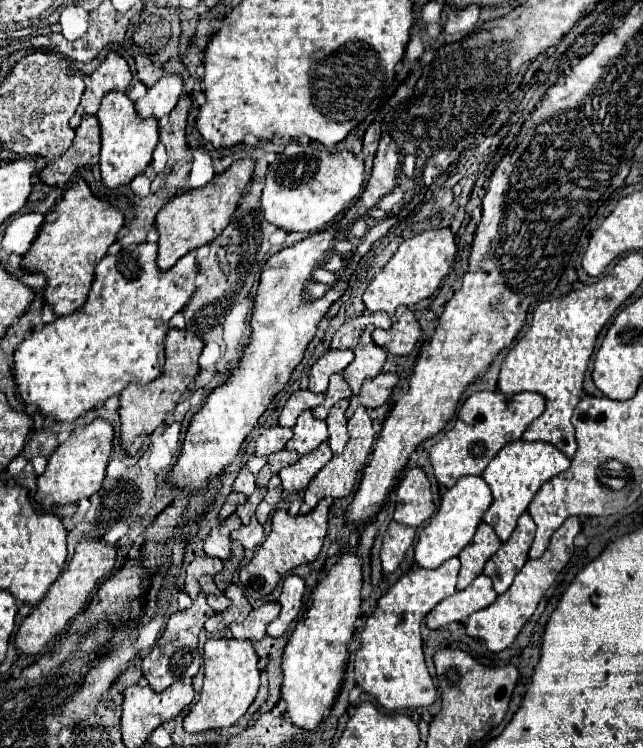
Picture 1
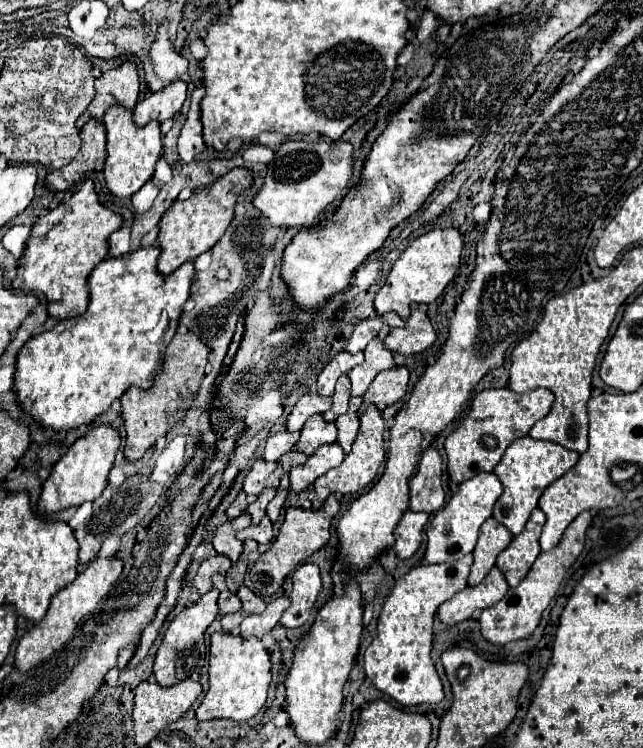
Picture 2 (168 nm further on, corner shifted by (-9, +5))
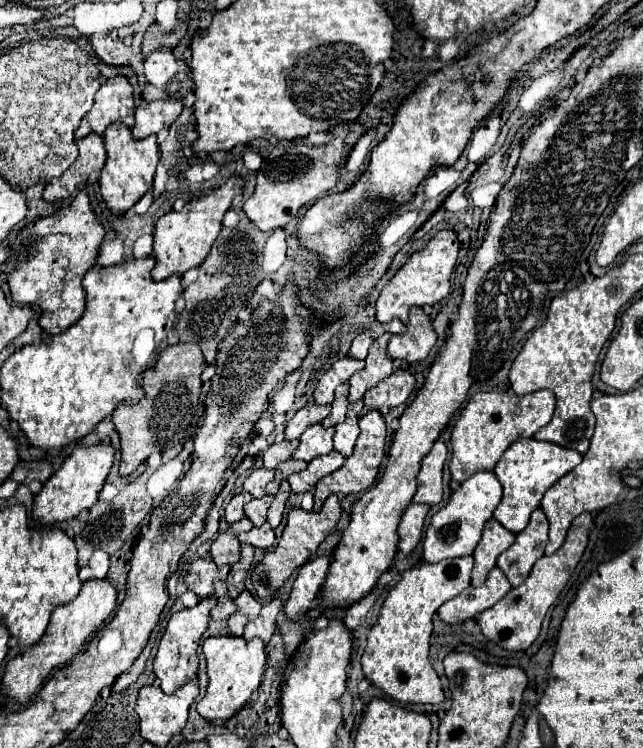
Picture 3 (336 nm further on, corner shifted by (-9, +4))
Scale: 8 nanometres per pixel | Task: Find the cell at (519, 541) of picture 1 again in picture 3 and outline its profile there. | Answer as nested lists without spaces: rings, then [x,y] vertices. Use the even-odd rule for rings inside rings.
[[[538,508],[532,512],[530,524],[520,534],[516,534],[516,542],[498,558],[498,568],[506,574],[512,586],[520,586],[528,578],[534,562],[544,556],[546,542],[548,520]]]

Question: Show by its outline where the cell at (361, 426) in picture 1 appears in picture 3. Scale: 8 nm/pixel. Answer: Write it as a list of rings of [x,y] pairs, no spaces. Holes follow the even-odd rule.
[[[370,410],[368,414],[364,414],[360,418],[360,436],[356,440],[354,454],[350,458],[346,458],[342,468],[338,468],[336,472],[324,476],[316,484],[316,488],[314,488],[314,510],[320,510],[324,500],[330,494],[340,494],[340,492],[342,494],[358,494],[358,492],[364,492],[370,486],[374,486],[384,456],[386,456],[386,422],[384,422],[384,418],[378,410]]]

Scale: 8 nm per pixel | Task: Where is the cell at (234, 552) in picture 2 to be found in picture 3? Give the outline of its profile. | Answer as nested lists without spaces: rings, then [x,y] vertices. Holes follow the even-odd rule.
[[[244,516],[240,522],[230,524],[230,528],[226,532],[222,532],[214,542],[212,542],[212,560],[216,564],[236,564],[236,560],[240,560],[240,542],[238,542],[238,534],[240,532],[248,532],[254,524]]]

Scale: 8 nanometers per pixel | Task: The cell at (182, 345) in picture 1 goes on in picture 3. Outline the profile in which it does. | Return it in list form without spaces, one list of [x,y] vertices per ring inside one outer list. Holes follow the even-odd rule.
[[[178,342],[160,352],[156,364],[144,372],[142,386],[146,396],[136,404],[118,404],[112,422],[120,434],[122,460],[120,476],[132,474],[148,456],[156,450],[166,450],[174,444],[180,444],[188,432],[188,426],[198,410],[198,396],[202,388],[200,374],[206,366],[206,360],[200,352],[200,346],[192,342]]]

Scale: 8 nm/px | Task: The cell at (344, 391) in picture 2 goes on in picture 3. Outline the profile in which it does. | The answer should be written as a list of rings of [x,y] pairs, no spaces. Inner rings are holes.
[[[344,382],[344,384],[340,384],[340,386],[336,388],[336,398],[334,398],[334,402],[332,402],[332,412],[330,412],[330,416],[322,422],[322,426],[328,428],[328,426],[340,424],[340,422],[346,418],[346,406],[348,406],[348,384]]]

